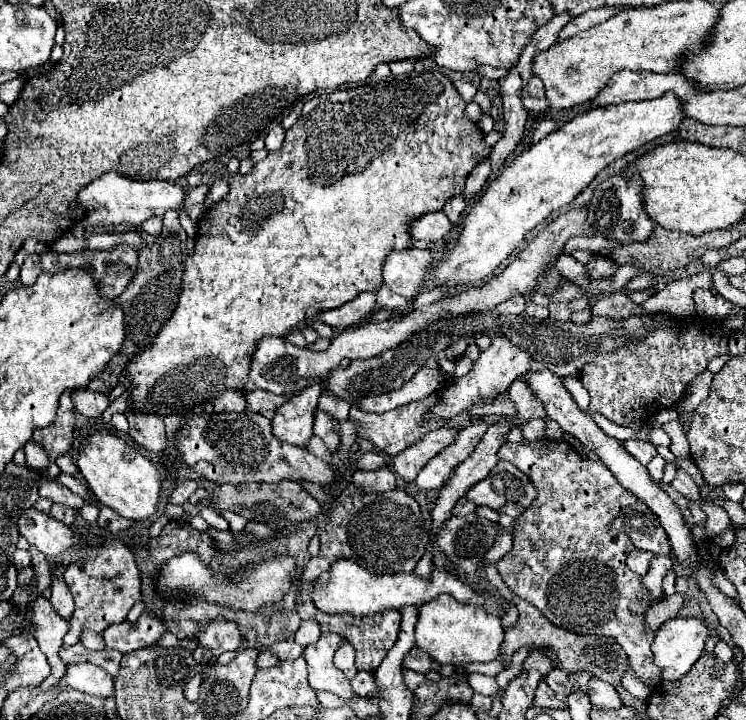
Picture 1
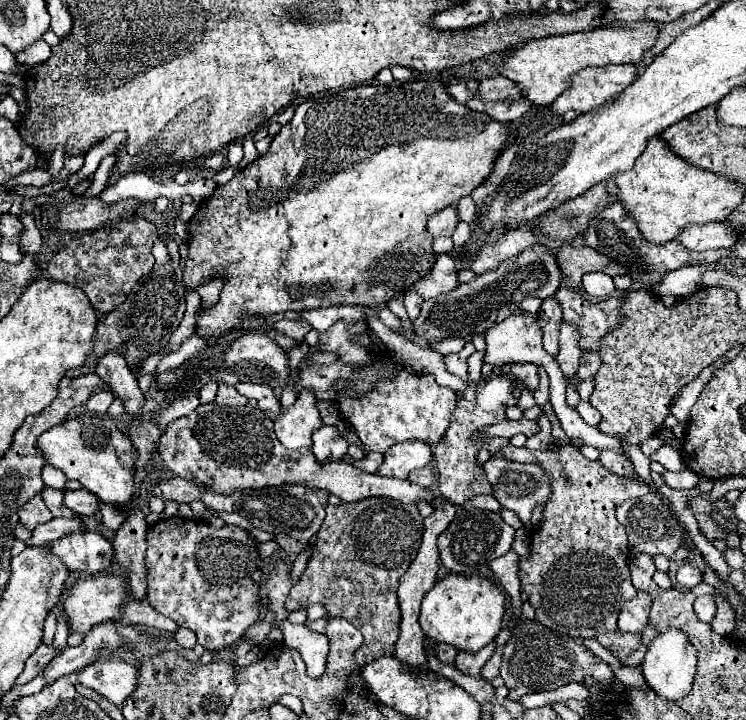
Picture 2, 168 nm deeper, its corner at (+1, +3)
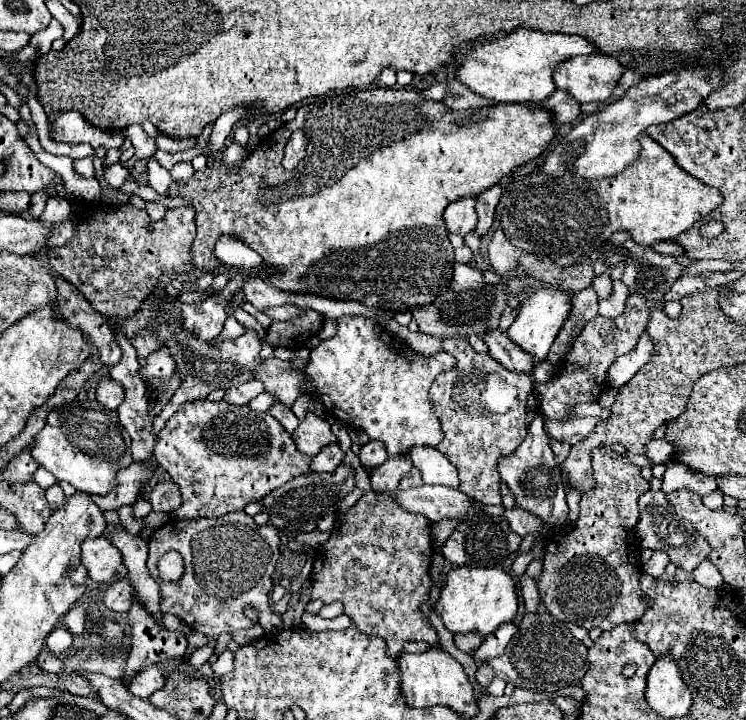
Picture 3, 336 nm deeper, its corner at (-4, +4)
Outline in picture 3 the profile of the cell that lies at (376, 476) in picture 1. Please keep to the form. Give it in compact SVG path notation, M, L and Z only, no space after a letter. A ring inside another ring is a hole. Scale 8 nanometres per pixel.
M368 441L366 445L362 445L358 459L364 467L378 467L388 459L388 453L382 441Z

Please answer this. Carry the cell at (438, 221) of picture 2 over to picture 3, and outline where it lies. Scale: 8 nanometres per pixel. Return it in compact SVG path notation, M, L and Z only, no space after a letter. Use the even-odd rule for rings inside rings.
M464 197L450 203L444 211L444 221L450 233L468 235L476 229L478 215L476 215L476 197Z

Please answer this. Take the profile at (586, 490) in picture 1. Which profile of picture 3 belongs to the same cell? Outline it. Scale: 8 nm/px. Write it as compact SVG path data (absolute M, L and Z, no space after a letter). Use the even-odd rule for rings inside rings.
M594 449L592 451L592 467L596 487L588 491L580 499L580 519L570 533L554 533L546 541L544 551L544 567L538 579L538 589L544 607L558 621L578 623L580 627L592 629L600 627L604 631L614 629L620 623L634 623L644 615L642 589L640 589L640 563L638 553L640 545L634 535L634 527L638 523L638 497L650 489L648 481L640 475L640 467L630 463L626 457L610 451L610 449Z

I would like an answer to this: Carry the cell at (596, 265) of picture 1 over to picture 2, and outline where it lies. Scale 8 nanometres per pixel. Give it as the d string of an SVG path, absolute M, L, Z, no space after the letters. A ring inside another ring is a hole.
M590 272L583 276L583 288L589 296L604 299L616 292L613 278L603 272Z

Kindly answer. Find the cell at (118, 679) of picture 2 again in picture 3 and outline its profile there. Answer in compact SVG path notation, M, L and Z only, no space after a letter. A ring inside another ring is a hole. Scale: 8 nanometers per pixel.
M154 665L154 667L148 667L146 671L138 673L128 683L128 689L130 689L132 695L136 695L140 699L148 699L154 691L158 691L160 687L164 687L164 681L166 681L164 671L158 665Z

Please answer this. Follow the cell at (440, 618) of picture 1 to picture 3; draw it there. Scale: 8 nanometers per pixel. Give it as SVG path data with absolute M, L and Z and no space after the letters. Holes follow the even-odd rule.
M456 567L446 575L436 609L442 615L444 625L454 635L466 631L478 631L482 635L490 635L498 629L498 625L514 621L518 611L516 583L506 571L498 567L488 567L488 569Z

